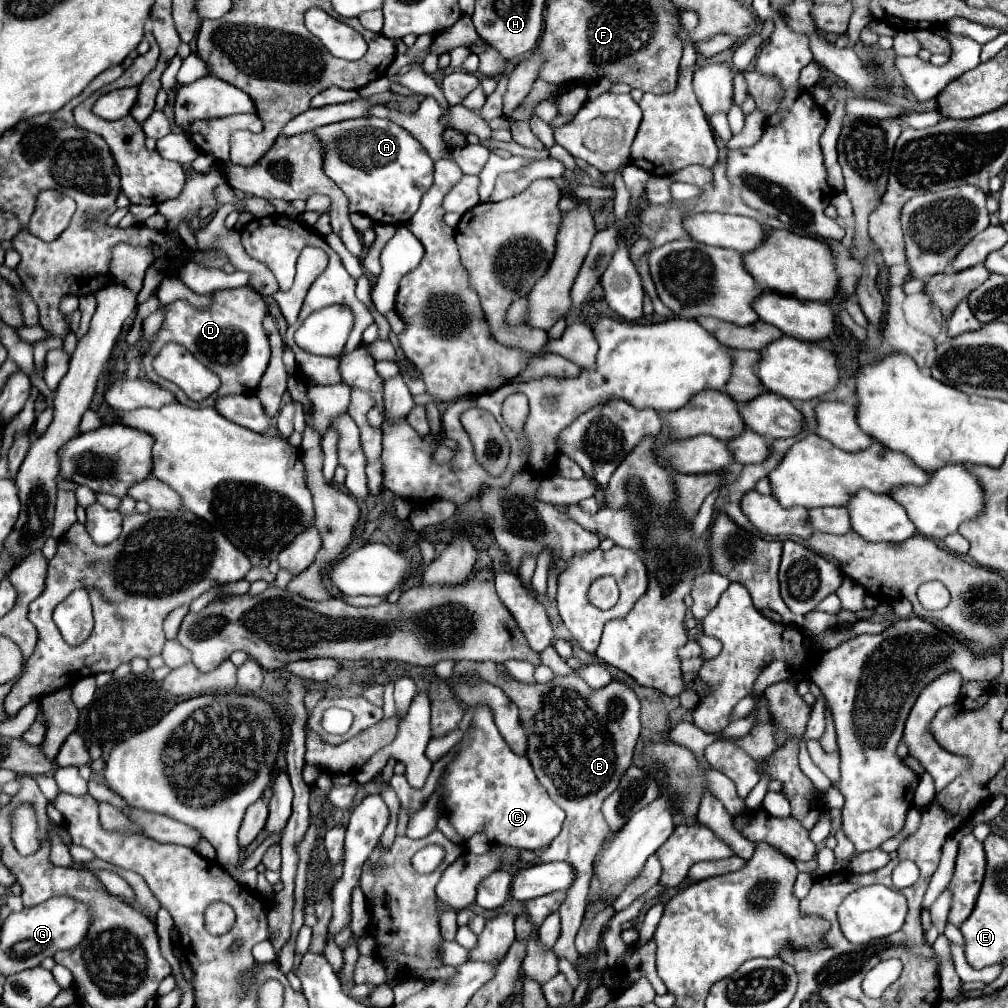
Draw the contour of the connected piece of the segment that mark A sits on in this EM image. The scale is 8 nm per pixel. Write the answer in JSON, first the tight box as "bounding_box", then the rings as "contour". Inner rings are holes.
{"bounding_box":[313,118,433,224],"contour":[[[357,118],[343,120],[337,124],[327,124],[315,128],[313,134],[323,146],[323,172],[329,176],[349,200],[349,212],[359,212],[369,216],[377,224],[405,224],[419,208],[421,196],[433,184],[433,160],[427,150],[401,126],[383,118]]]}

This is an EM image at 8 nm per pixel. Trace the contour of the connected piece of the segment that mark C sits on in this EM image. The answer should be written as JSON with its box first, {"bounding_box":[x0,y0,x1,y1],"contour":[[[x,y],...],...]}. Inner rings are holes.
{"bounding_box":[443,706,565,850],"contour":[[[475,706],[473,732],[461,744],[455,760],[445,768],[443,784],[451,792],[445,804],[445,816],[461,838],[471,838],[475,832],[491,834],[491,842],[513,848],[539,850],[549,846],[561,832],[565,812],[551,800],[545,788],[535,778],[535,772],[525,756],[517,756],[499,734],[489,708]]]}

